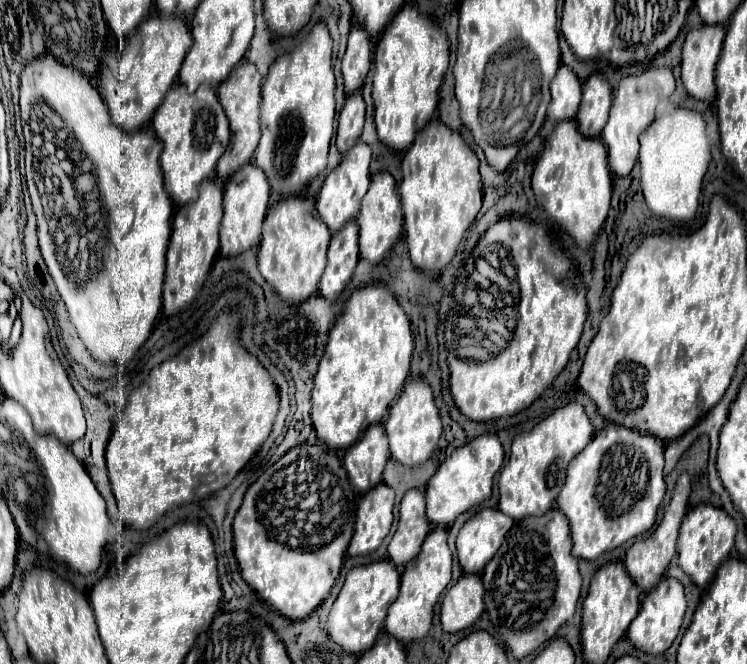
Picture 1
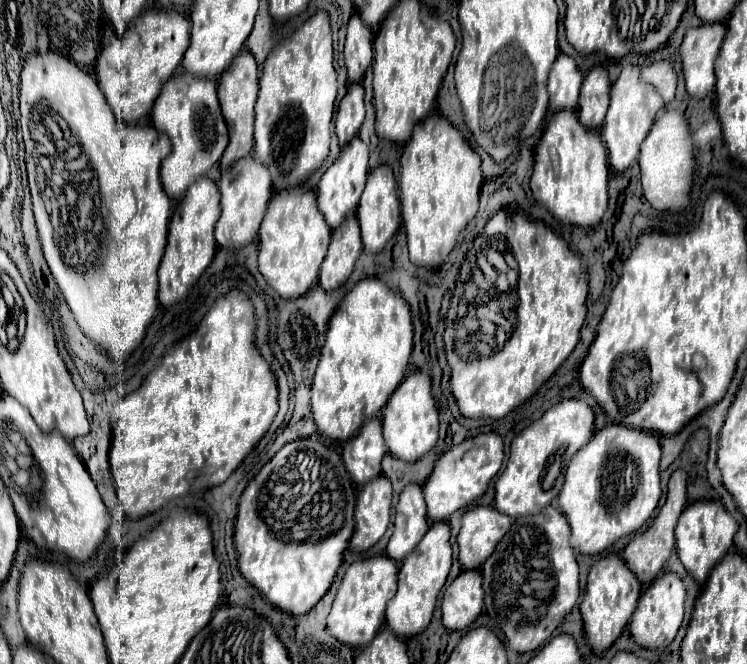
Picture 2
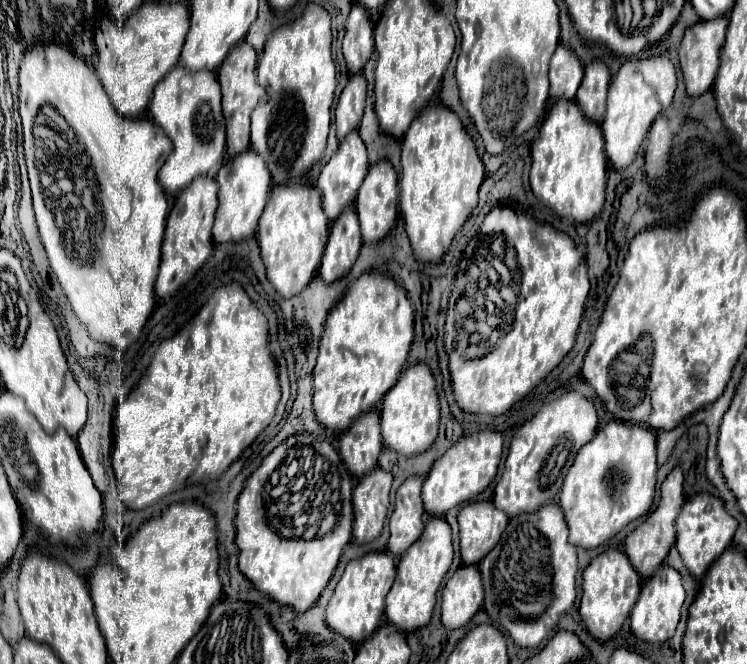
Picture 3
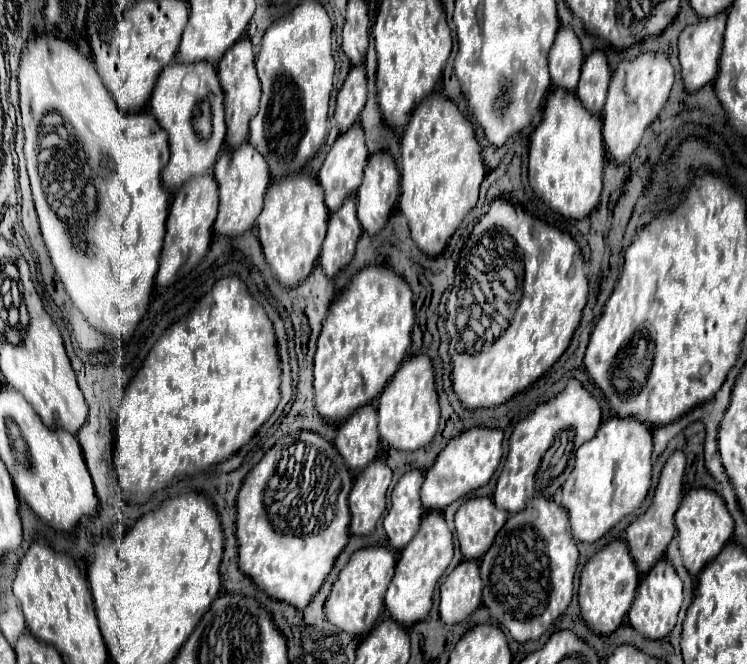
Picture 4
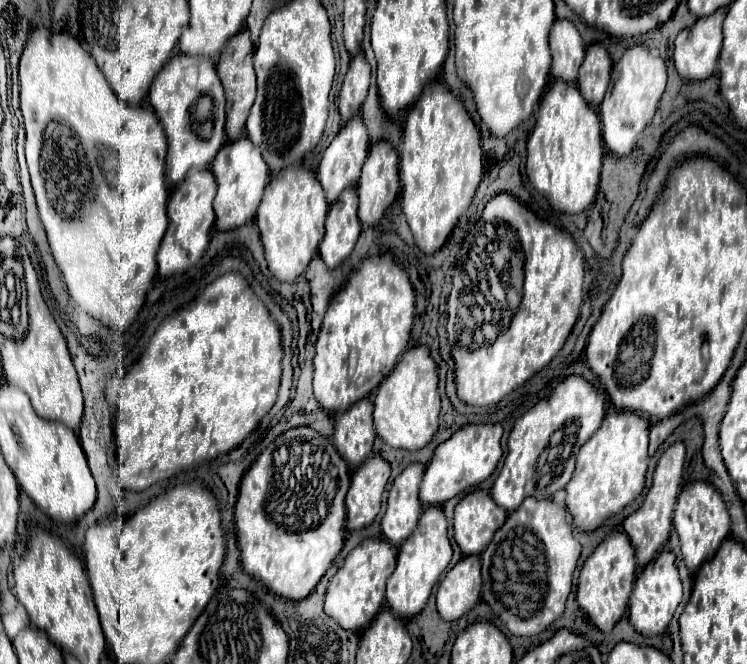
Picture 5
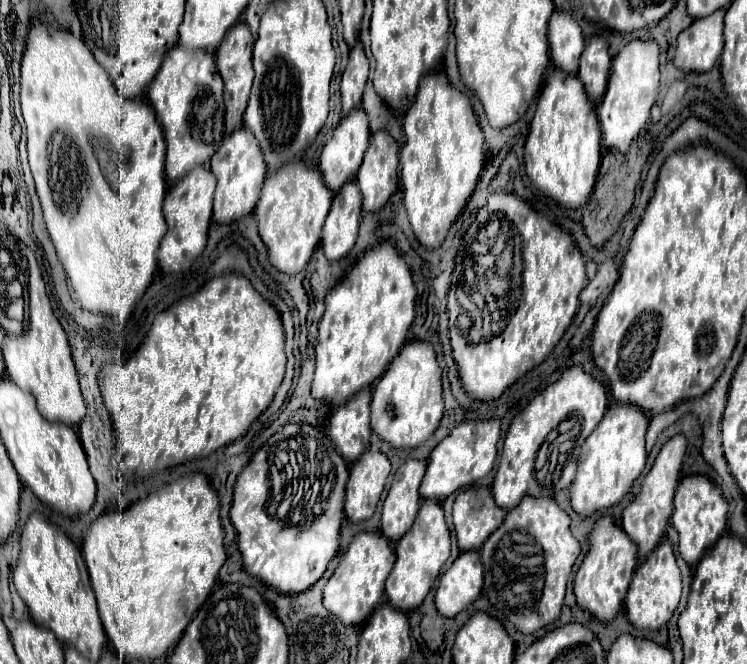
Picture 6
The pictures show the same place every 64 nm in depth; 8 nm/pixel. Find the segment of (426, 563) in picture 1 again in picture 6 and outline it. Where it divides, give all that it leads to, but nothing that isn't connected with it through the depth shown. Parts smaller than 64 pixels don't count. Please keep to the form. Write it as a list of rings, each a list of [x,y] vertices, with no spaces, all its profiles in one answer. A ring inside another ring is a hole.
[[[424,500],[420,504],[418,516],[412,524],[412,528],[398,540],[396,544],[396,564],[386,580],[386,594],[388,602],[396,604],[400,610],[412,610],[416,608],[428,590],[432,588],[434,580],[438,578],[442,566],[450,558],[450,532],[444,520],[444,510],[440,502],[436,500]]]

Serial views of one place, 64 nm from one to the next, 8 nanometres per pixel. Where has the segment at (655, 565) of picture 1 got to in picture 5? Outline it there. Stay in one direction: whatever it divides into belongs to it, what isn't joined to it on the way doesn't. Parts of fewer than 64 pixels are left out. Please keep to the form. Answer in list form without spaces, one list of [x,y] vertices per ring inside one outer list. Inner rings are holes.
[[[674,442],[670,448],[664,450],[664,454],[658,460],[658,466],[652,474],[652,486],[648,488],[644,502],[638,510],[634,510],[626,520],[624,520],[624,532],[628,534],[632,546],[636,548],[636,558],[638,564],[648,564],[652,556],[666,544],[668,534],[672,530],[672,514],[674,514],[674,504],[676,496],[682,486],[682,466],[684,466],[684,442]]]

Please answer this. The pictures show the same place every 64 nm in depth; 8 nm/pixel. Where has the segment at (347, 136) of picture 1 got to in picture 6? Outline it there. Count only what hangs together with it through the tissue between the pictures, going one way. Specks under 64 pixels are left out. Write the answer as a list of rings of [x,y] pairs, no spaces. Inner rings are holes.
[[[358,40],[350,48],[350,58],[346,64],[346,70],[342,74],[342,84],[340,84],[340,94],[342,94],[342,112],[350,112],[362,102],[362,92],[368,80],[368,58],[364,54],[364,46]]]

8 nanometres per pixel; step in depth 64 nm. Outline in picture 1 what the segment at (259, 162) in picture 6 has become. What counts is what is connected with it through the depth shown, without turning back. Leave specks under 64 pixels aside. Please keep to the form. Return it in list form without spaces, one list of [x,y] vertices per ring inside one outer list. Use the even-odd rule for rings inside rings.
[[[254,162],[244,164],[224,182],[224,216],[220,222],[220,254],[244,252],[260,242],[262,220],[270,204],[270,184],[262,168]]]

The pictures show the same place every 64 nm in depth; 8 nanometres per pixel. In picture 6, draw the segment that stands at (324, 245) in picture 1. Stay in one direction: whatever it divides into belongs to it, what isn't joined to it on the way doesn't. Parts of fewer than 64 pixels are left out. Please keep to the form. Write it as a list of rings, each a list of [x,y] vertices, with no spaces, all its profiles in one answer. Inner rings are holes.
[[[302,160],[284,164],[274,174],[266,176],[254,216],[258,220],[260,238],[268,248],[274,268],[286,274],[304,270],[314,248],[320,244],[322,226],[332,206],[332,198],[334,194],[324,184],[322,172],[318,168],[302,164]]]

